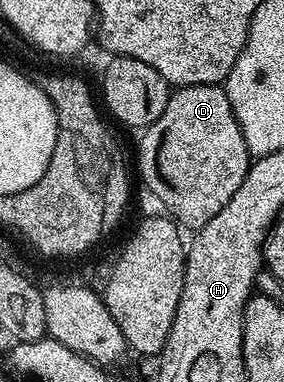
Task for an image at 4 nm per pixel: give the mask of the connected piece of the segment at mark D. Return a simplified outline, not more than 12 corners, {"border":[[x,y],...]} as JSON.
{"border":[[221,84],[174,89],[137,170],[196,232],[247,176]]}

